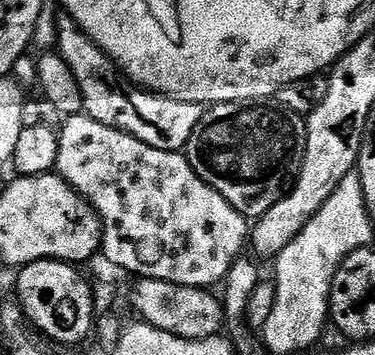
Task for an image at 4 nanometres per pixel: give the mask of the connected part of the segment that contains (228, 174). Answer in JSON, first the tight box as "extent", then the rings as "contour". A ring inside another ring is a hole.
{"extent":[186,100,298,218],"contour":[[[243,100],[211,105],[194,126],[186,149],[198,178],[218,190],[245,218],[259,218],[284,195],[290,180],[288,167],[293,167],[298,152],[298,132],[292,129],[293,121],[283,111],[271,112],[264,107],[268,106]]]}

